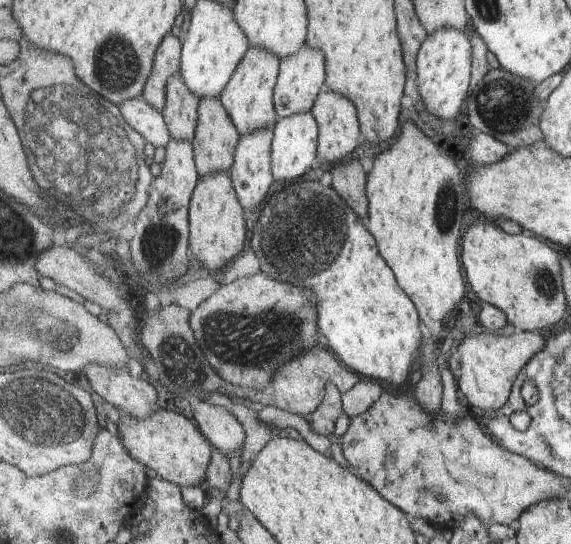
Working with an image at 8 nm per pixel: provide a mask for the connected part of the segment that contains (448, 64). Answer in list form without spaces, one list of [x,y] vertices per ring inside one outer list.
[[[440,28],[438,32],[429,34],[418,54],[418,90],[424,100],[424,108],[442,122],[456,122],[462,106],[467,104],[473,82],[473,44],[469,35],[472,32],[471,28]]]

